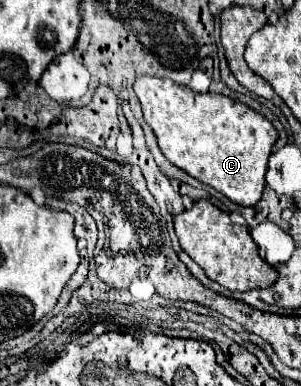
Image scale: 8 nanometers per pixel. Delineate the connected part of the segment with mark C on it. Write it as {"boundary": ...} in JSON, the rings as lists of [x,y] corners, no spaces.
{"boundary":[[[138,77],[134,93],[142,103],[144,119],[152,127],[160,151],[170,163],[238,205],[252,207],[262,197],[268,157],[278,139],[274,125],[264,115],[226,95],[194,93],[190,87],[160,77]]]}

